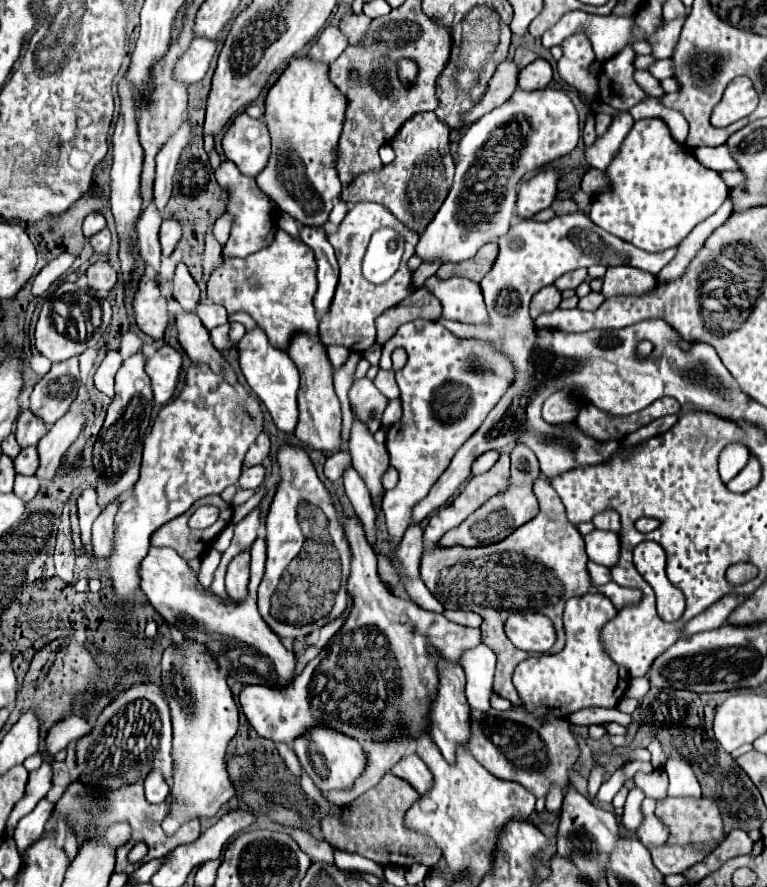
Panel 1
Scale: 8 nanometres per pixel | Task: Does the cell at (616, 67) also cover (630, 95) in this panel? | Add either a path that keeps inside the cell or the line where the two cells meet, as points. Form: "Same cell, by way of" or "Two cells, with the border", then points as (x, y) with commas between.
Same cell, by way of (624, 79)

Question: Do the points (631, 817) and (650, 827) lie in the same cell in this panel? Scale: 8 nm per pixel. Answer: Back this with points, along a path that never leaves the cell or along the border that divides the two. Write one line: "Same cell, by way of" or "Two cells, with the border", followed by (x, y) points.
Two cells, with the border (633, 835), (634, 831), (638, 828), (638, 825), (641, 825), (641, 804), (643, 803), (643, 800), (646, 797)

